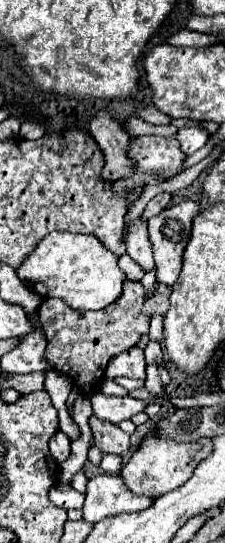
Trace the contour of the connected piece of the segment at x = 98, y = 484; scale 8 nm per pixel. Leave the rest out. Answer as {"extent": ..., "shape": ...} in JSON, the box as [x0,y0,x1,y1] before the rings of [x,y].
{"extent":[84,474,152,524],"shape":[[[98,474],[88,480],[86,502],[84,502],[84,522],[94,524],[102,518],[110,518],[114,514],[138,512],[152,504],[152,498],[132,494],[126,490],[122,476]]]}

